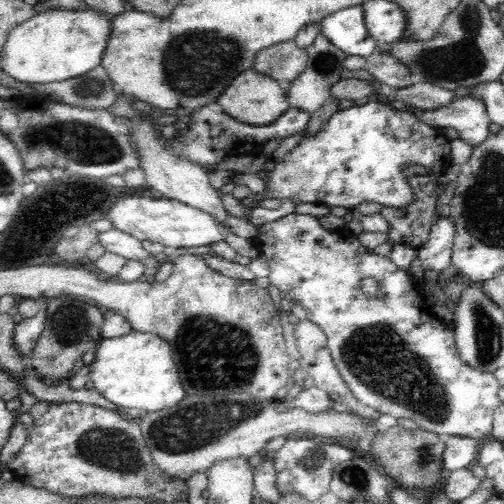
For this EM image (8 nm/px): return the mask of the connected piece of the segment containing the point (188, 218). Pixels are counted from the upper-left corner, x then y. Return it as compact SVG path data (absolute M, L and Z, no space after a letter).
M122 196L110 208L108 218L115 229L131 234L141 241L158 242L165 247L192 248L208 246L213 242L224 241L226 230L216 222L211 214L196 207L172 199L153 199L149 196Z

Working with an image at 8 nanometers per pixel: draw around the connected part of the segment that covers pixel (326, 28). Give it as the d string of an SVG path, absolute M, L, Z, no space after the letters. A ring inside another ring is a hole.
M363 6L344 7L320 22L321 32L346 57L368 57L380 46L368 33Z

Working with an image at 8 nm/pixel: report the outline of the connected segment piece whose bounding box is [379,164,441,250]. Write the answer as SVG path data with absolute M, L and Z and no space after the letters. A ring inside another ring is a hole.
M410 164L402 168L402 175L406 182L410 185L412 192L414 192L414 202L411 204L410 209L396 208L390 206L381 206L379 212L388 223L389 229L387 232L387 240L396 245L404 244L419 250L424 244L428 243L433 238L430 236L430 228L441 217L436 204L438 204L438 183L436 183L436 176L432 170L421 166L420 164Z

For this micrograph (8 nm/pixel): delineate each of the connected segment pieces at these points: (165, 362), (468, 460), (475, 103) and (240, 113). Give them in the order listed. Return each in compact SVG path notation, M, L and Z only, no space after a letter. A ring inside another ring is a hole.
M133 330L120 338L102 338L90 365L89 380L104 398L117 406L137 407L148 413L171 409L187 395L172 358L171 346L155 334Z
M446 437L442 456L442 467L456 472L472 466L476 462L476 441L470 437Z
M467 95L454 99L451 104L436 110L420 110L410 106L408 112L415 114L428 126L445 128L451 126L459 132L459 138L476 148L488 138L491 123L484 102Z
M253 69L234 77L214 104L237 121L254 126L270 125L290 108L285 85L267 75L256 73Z

